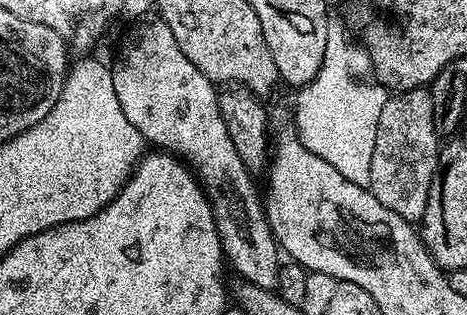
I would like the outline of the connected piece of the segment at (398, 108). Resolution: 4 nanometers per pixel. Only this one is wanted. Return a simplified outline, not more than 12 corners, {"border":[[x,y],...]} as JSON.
{"border":[[430,89],[388,97],[366,181],[422,223],[441,139]]}

